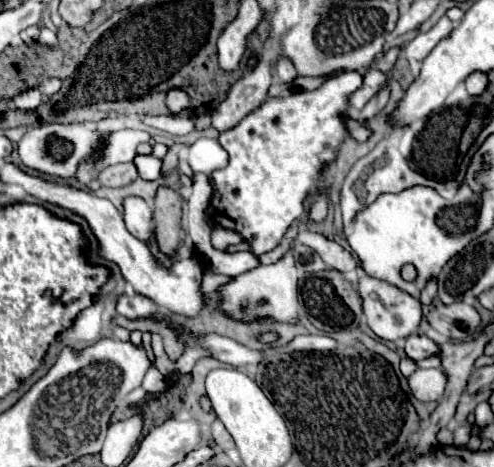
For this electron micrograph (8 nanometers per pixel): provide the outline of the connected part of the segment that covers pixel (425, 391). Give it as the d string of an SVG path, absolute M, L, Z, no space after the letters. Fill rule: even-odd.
M441 367L439 369L417 369L409 377L409 385L411 385L411 393L415 399L439 401L447 385L447 375Z

